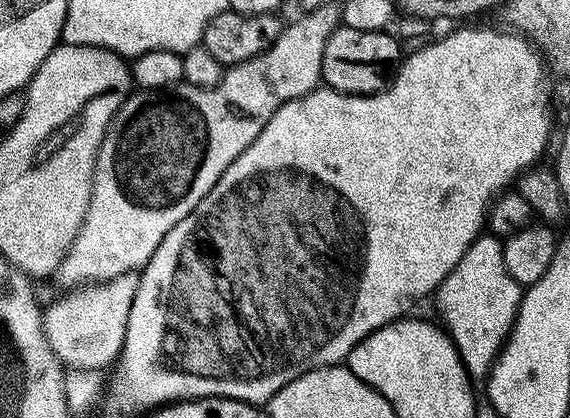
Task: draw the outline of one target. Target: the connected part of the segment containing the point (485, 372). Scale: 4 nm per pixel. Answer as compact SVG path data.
M482 234L473 240L451 274L447 274L445 281L438 286L435 299L438 310L445 318L443 327L453 339L474 381L484 381L492 372L501 347L513 329L522 295L522 285L507 279L505 275L503 243L492 234Z

